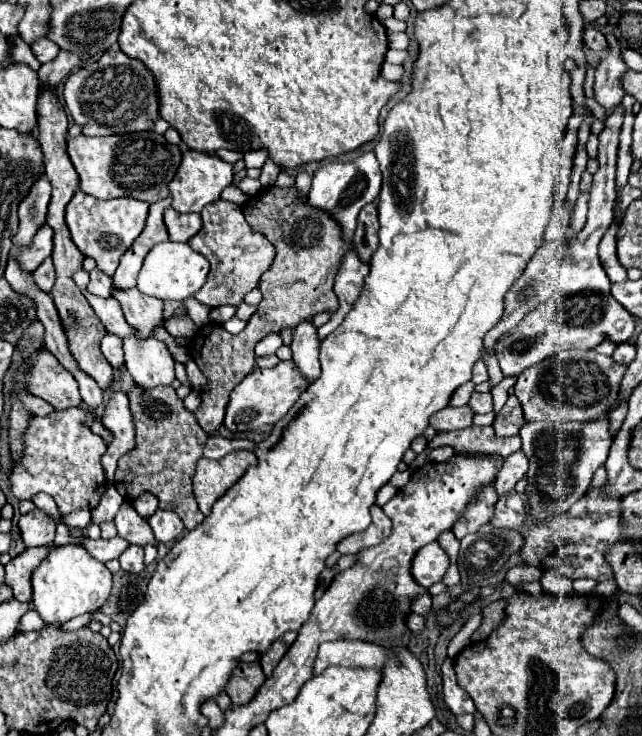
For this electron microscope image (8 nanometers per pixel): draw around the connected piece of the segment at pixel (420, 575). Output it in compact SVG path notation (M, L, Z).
M438 542L426 544L420 548L420 552L412 560L412 576L418 586L430 588L432 584L440 582L442 576L446 574L450 562L446 552L440 548Z

